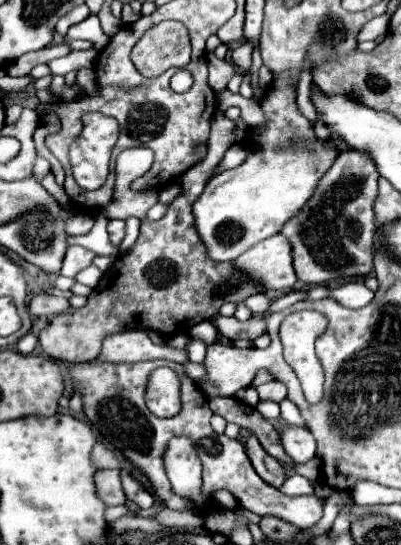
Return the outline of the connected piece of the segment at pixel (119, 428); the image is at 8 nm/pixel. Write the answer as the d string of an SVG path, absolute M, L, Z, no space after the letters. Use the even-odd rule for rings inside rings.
M147 360L147 362L135 362L135 364L95 364L95 362L83 362L73 364L69 368L73 386L81 388L83 392L83 412L89 418L89 422L99 424L99 432L103 438L107 438L117 450L123 452L133 464L137 464L143 474L149 478L151 488L159 502L173 510L193 510L193 504L187 502L187 498L175 496L171 490L171 484L165 474L163 466L163 454L167 450L167 444L173 436L187 436L193 446L197 448L197 456L203 462L203 494L211 496L215 490L227 488L243 508L251 510L257 516L275 516L281 518L297 528L311 528L319 522L323 516L323 504L315 496L287 496L281 490L269 486L263 482L257 472L251 466L251 460L245 452L245 446L239 440L229 440L227 436L217 436L209 424L209 418L213 416L207 398L203 392L195 386L195 382L183 372L183 366L169 360ZM169 366L177 372L181 380L181 402L183 410L173 418L157 418L149 412L145 406L145 388L147 378L155 368Z

